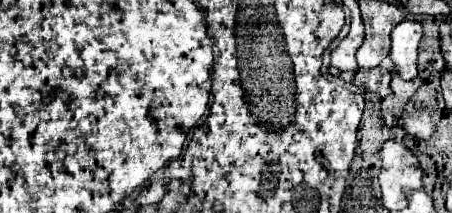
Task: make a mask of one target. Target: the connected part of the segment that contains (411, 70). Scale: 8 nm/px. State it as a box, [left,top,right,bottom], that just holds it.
[390,19,422,81]

